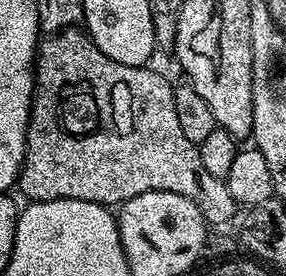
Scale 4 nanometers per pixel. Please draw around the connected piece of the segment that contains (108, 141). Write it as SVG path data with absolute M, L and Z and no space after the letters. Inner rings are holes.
M77 27L66 29L65 32L56 32L47 35L39 43L36 59L34 62L34 105L30 108L30 125L26 131L26 160L22 163L22 171L18 173L17 191L22 191L27 201L41 202L44 200L83 200L93 204L105 204L107 206L121 206L127 200L136 198L145 192L171 192L180 194L192 202L202 211L203 218L206 219L207 225L226 224L234 216L236 202L228 190L225 182L217 180L208 170L204 170L204 162L200 162L198 145L188 142L184 130L180 126L179 120L176 119L176 98L174 97L174 84L166 81L158 72L153 72L153 67L144 68L124 68L112 64L110 59L101 52L90 40L85 31ZM78 108L86 115L86 124L78 124ZM130 112L130 128L122 121L122 116Z

